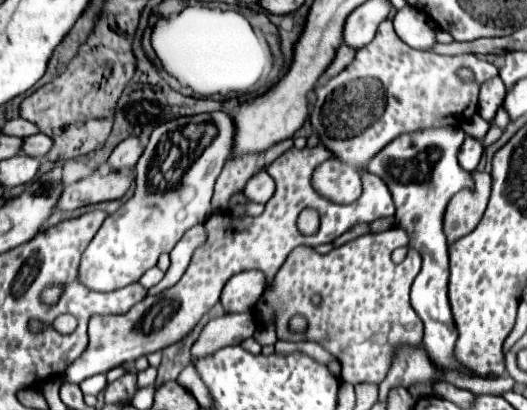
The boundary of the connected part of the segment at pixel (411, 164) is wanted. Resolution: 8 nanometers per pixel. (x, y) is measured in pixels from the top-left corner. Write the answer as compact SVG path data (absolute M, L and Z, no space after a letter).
M430 127L412 131L390 141L368 161L368 171L380 175L396 201L396 221L410 235L410 247L422 255L422 271L412 285L412 307L424 323L424 349L428 359L442 371L474 375L454 355L458 329L448 301L448 245L442 231L442 215L456 191L472 187L472 177L458 165L458 149L466 133L454 127Z

